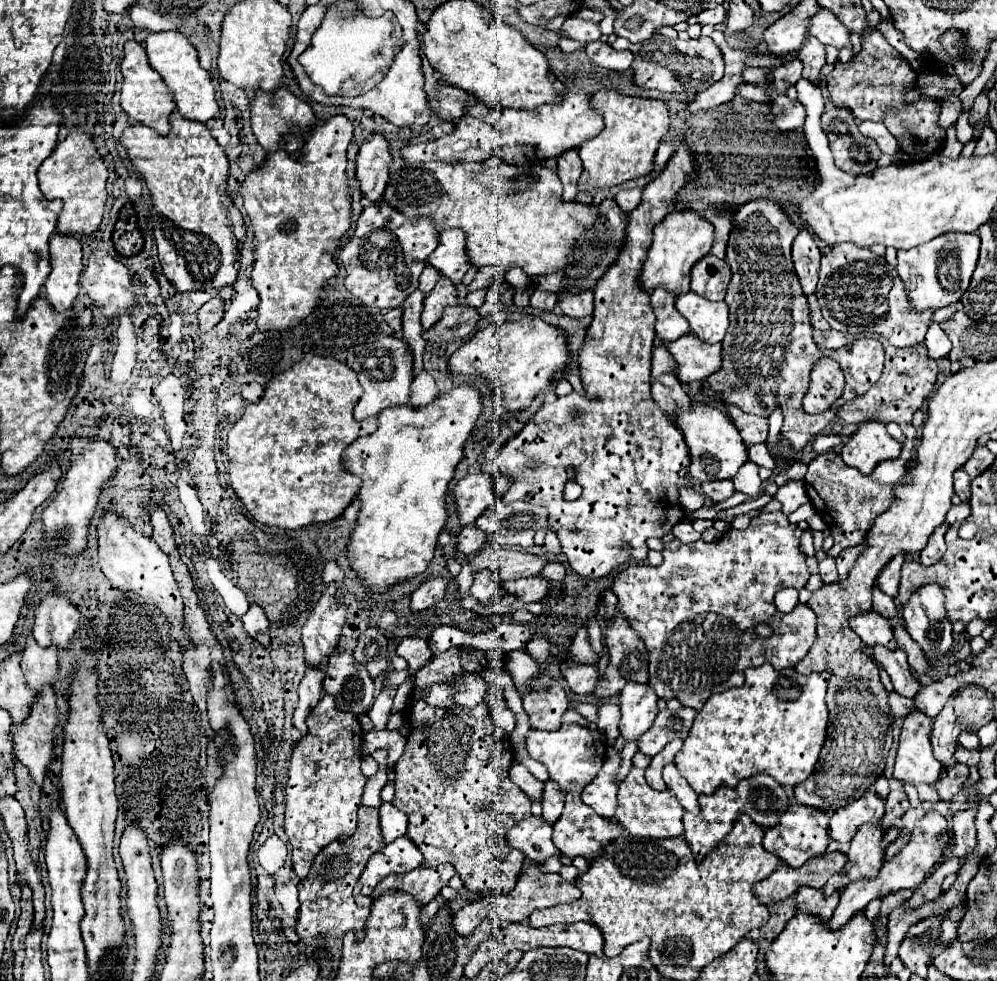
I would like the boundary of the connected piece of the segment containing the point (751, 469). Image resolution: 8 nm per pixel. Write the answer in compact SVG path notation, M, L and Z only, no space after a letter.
M746 461L732 481L734 481L736 491L756 497L760 493L760 485L762 485L762 481L758 477L758 465L754 465L754 461Z

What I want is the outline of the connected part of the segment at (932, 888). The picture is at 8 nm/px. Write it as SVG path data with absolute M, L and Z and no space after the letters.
M952 857L950 861L942 861L934 871L932 875L920 883L920 887L914 891L914 895L908 899L908 905L910 907L920 907L922 903L926 901L932 901L940 895L940 887L944 883L944 879L950 875L950 873L956 873L962 865L966 863L966 859L958 859L958 857Z

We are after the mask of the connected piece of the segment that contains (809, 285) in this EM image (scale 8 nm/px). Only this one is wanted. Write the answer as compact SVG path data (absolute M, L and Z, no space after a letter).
M802 229L792 243L792 259L794 259L794 269L800 279L804 295L814 293L816 289L820 257L822 257L822 251L816 243L816 237L808 229Z

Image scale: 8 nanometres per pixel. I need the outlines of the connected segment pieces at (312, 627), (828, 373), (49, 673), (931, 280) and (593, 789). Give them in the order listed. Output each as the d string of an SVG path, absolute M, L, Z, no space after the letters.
M328 583L318 605L302 627L302 645L308 667L324 667L338 645L348 607L336 597L336 583Z
M820 359L812 369L810 389L804 397L806 413L822 413L826 411L840 395L844 387L844 375L838 363L830 359Z
M28 635L26 649L22 653L22 671L26 677L26 685L34 689L34 693L42 693L44 685L52 685L58 673L58 649L56 647L40 647L32 635Z
M944 233L908 251L898 251L898 275L902 277L914 311L940 309L958 301L968 289L980 251L978 233Z
M610 747L604 757L602 769L582 791L582 801L586 805L590 805L602 817L614 817L616 793L618 793L616 773L618 773L620 765L622 765L620 751L616 747Z

